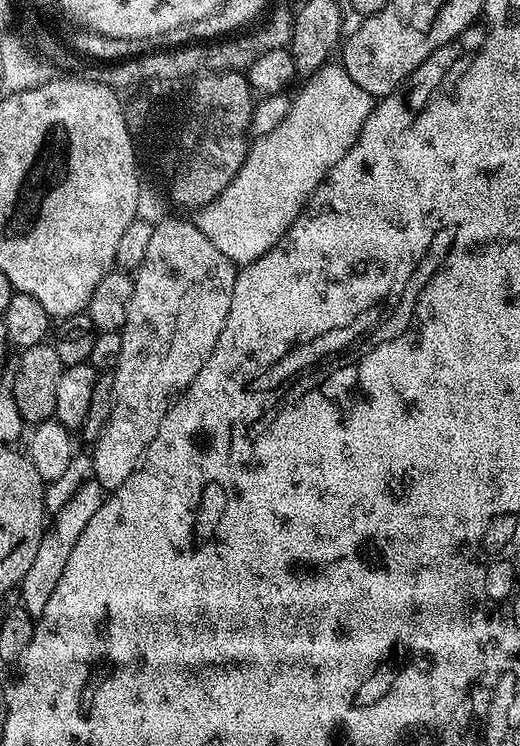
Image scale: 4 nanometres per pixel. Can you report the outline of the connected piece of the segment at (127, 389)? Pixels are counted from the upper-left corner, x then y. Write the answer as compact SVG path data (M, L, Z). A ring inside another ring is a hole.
M167 218L153 223L150 247L142 266L136 269L132 282L132 298L126 310L126 322L120 332L122 358L115 366L115 403L108 420L95 437L96 449L91 449L92 476L104 490L115 490L134 474L144 452L150 446L162 418L172 408L172 402L194 382L194 374L206 366L222 326L226 326L226 314L230 314L230 294L234 294L234 282L238 271L233 264L191 219Z

